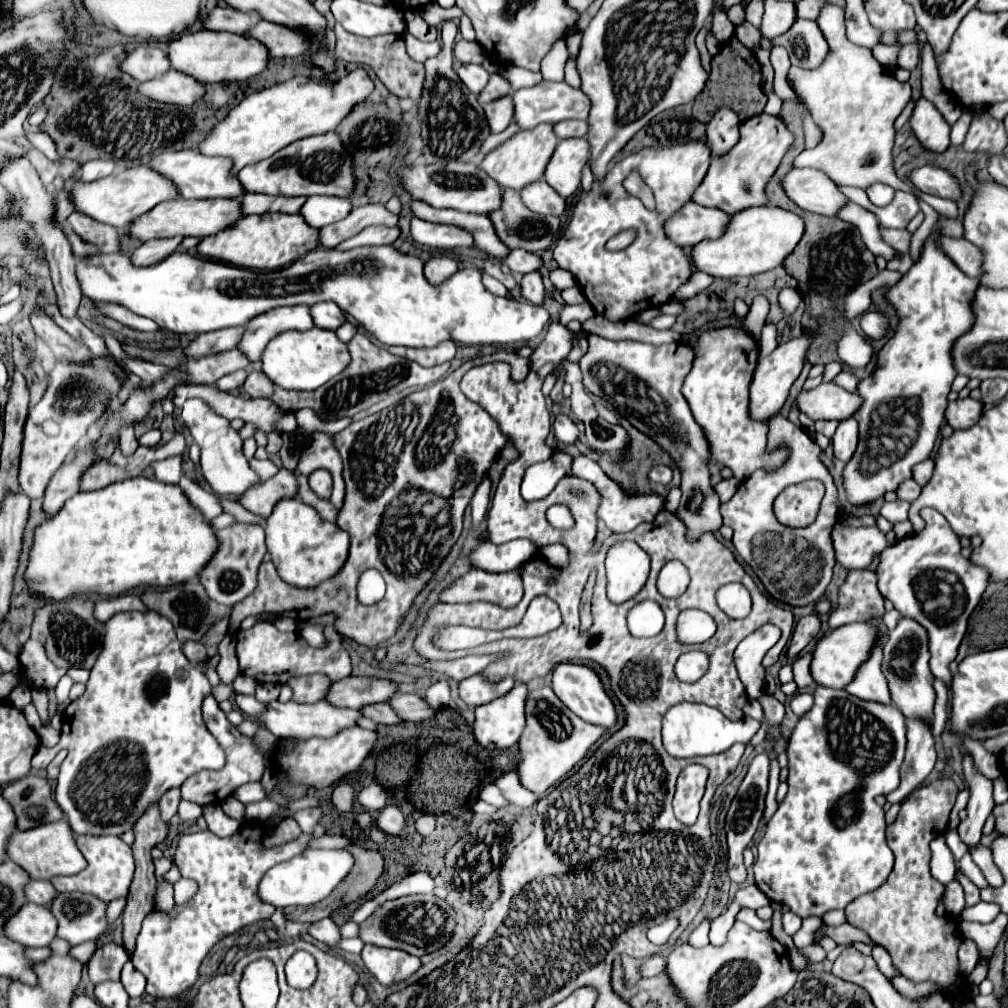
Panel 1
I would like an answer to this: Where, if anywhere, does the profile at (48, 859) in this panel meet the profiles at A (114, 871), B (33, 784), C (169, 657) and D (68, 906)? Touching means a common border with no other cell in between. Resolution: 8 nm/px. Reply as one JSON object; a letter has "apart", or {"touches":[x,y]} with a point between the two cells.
{"A":{"touches":[84,857]},"B":{"touches":[39,825]},"C":{"touches":[70,826]},"D":"apart"}

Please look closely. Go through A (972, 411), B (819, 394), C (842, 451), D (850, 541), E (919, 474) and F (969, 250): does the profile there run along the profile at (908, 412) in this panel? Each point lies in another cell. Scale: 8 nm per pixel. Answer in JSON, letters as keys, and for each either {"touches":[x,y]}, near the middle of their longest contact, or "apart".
{"A":{"touches":[945,412]},"B":{"touches":[862,402]},"C":{"touches":[858,439]},"D":"apart","E":{"touches":[916,464]},"F":{"touches":[954,261]}}

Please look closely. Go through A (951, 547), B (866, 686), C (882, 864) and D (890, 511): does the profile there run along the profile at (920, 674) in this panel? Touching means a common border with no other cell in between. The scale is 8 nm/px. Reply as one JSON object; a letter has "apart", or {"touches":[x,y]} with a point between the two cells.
{"A":{"touches":[927,642]},"B":{"touches":[881,669]},"C":{"touches":[898,709]},"D":"apart"}

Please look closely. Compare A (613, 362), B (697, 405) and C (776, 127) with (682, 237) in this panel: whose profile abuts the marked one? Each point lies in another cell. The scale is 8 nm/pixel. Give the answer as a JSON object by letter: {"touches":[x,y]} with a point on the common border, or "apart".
{"A":"apart","B":"apart","C":{"touches":[712,207]}}

